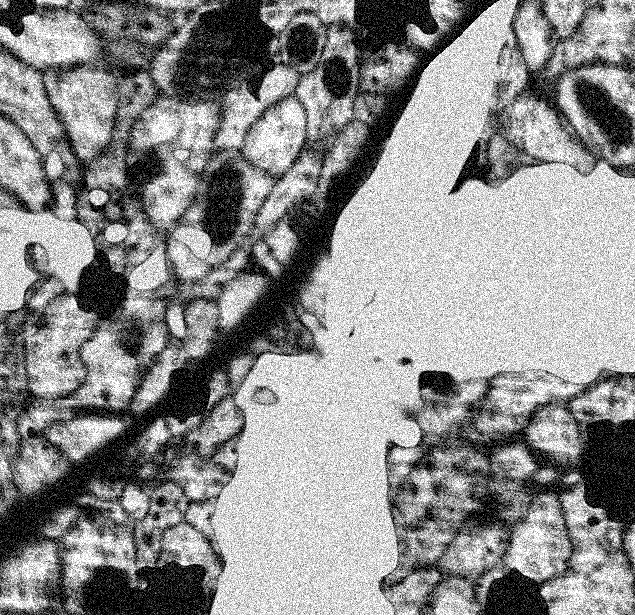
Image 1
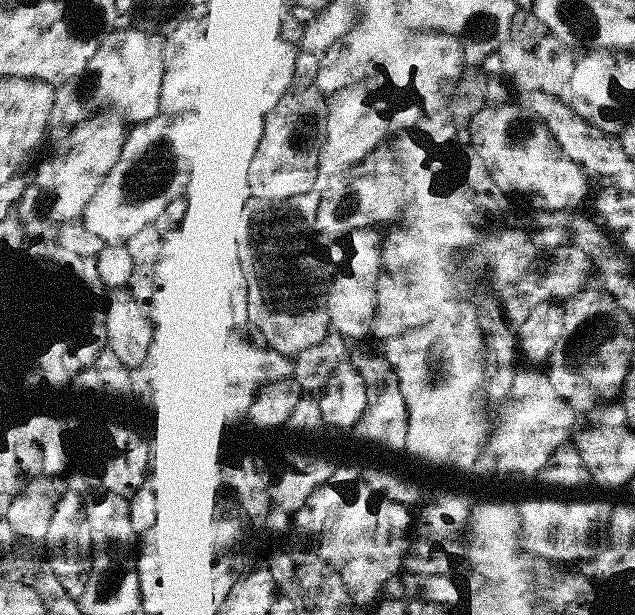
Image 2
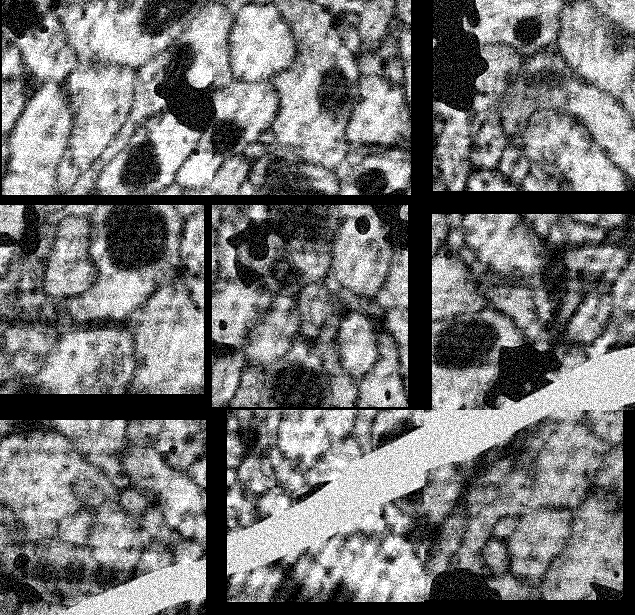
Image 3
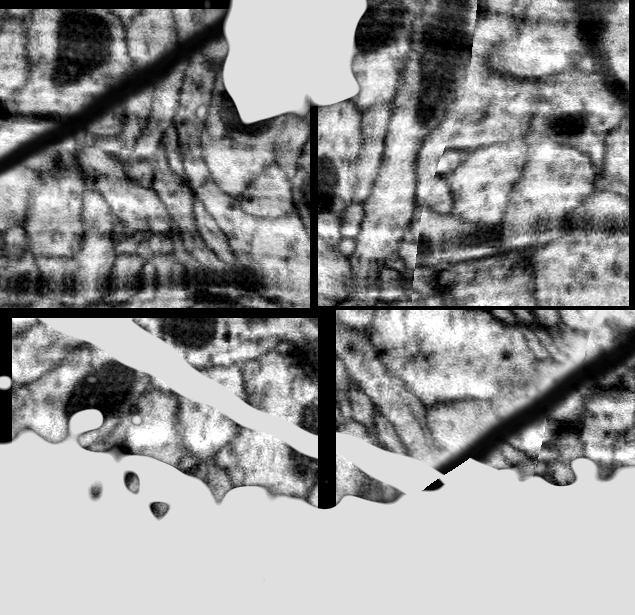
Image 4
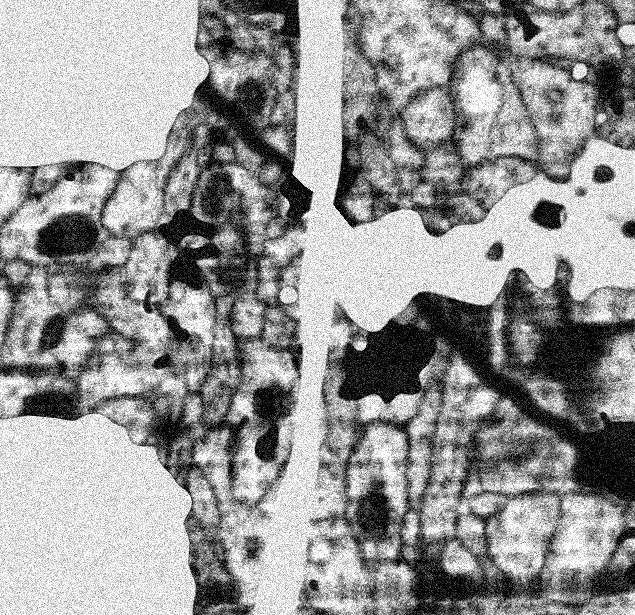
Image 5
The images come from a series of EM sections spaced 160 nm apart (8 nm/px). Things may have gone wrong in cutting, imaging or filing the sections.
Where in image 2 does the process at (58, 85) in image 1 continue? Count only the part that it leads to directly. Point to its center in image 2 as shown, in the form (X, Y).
(20, 110)

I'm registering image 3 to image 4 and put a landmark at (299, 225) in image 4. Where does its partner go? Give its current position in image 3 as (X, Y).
(392, 532)

